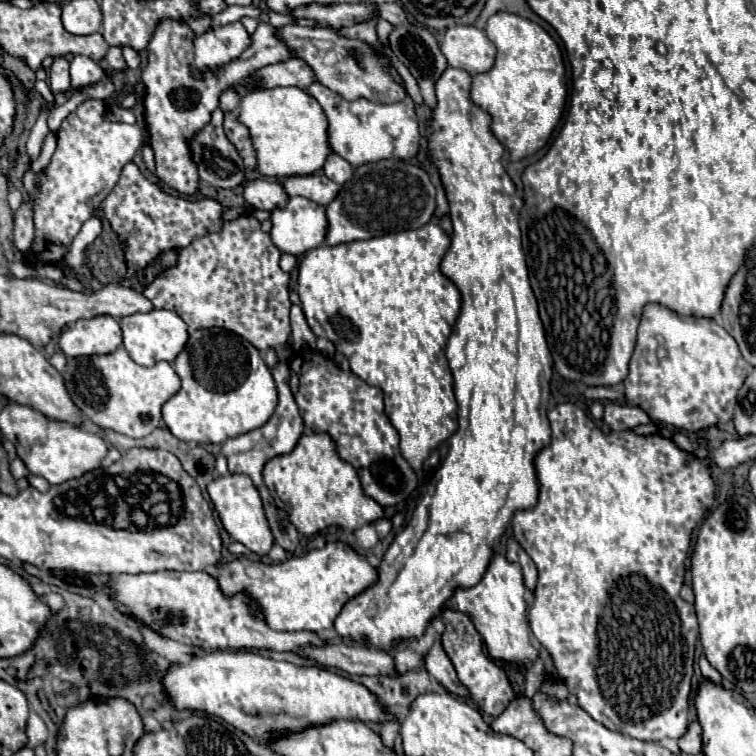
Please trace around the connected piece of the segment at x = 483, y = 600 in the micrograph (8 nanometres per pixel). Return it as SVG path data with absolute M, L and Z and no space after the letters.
M494 552L482 580L470 588L458 588L454 598L456 598L456 608L466 616L470 616L476 630L482 634L492 658L516 662L520 666L534 662L534 658L538 656L538 650L534 650L528 640L530 628L526 618L524 580L522 580L520 566L506 560L502 554Z

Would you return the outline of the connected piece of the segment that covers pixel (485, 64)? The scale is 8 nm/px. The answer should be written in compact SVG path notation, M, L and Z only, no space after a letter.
M476 26L448 28L440 48L450 66L462 68L472 76L490 70L496 56L496 46Z

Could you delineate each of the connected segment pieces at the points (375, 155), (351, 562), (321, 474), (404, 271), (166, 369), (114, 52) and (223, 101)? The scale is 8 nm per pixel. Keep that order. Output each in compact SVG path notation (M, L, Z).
M312 82L306 92L318 100L318 104L322 106L328 118L330 148L336 154L340 154L346 162L350 162L352 168L358 168L360 164L368 164L368 162L378 162L382 158L406 160L416 156L420 132L418 132L414 102L408 94L398 104L376 104L364 98L348 102L340 98L340 94L322 86L320 82Z
M328 542L324 548L310 550L304 556L294 556L280 564L262 564L238 558L224 564L218 574L218 582L226 596L240 590L250 594L262 606L266 622L272 630L322 632L334 626L336 616L348 600L378 582L378 570L364 554L358 554L346 542Z
M302 434L292 452L270 458L264 464L262 476L276 506L290 514L290 522L304 536L312 536L332 524L358 530L382 516L382 506L364 494L360 476L336 454L336 442L328 434Z
M428 222L422 228L416 230L404 230L404 232L396 232L396 234L388 234L388 236L380 236L380 238L372 238L372 240L358 240L358 242L346 242L346 244L336 244L336 246L328 246L322 244L310 252L306 252L300 260L300 276L298 276L298 294L300 294L300 302L302 302L302 310L304 316L308 320L308 326L312 328L312 332L318 338L326 338L330 342L334 342L336 350L340 354L344 354L350 362L350 368L356 376L360 376L364 382L368 382L370 386L378 386L384 392L384 410L392 422L392 426L396 428L398 436L400 436L400 450L402 456L408 460L408 464L416 470L416 476L422 480L424 470L422 470L422 462L428 458L428 454L438 448L448 436L452 436L452 432L458 428L458 404L454 398L454 380L452 380L452 372L448 370L448 360L444 356L444 348L448 342L448 336L452 332L452 326L458 318L460 312L460 292L458 288L440 272L440 260L444 256L444 252L450 246L450 236L440 228L438 222Z
M122 346L104 356L70 358L64 380L74 404L86 418L96 422L100 428L108 428L130 438L144 438L162 426L162 404L168 402L172 394L180 392L180 378L168 362L156 362L150 368L140 366Z
M112 46L106 54L106 62L116 70L116 72L122 72L126 66L124 66L124 58L122 58L122 50L118 46Z
M234 88L226 90L226 92L220 96L220 108L222 108L224 112L232 112L232 110L236 110L238 104L240 104L240 96L238 96L238 92L236 92Z

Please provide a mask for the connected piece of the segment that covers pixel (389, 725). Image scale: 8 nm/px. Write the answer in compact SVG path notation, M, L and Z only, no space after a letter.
M384 722L384 724L380 724L380 736L382 736L382 740L384 740L386 746L396 748L396 734L398 734L398 728L400 728L398 722Z

